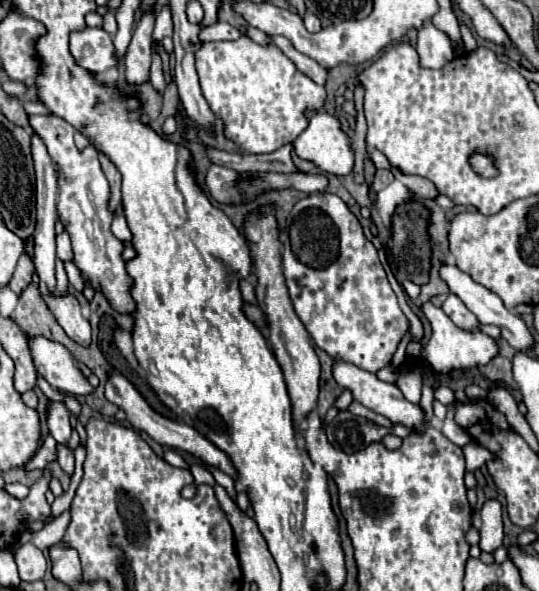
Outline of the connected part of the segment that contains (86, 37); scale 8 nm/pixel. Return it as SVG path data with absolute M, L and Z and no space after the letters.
M84 29L70 35L70 53L84 69L96 73L102 83L115 85L119 78L118 57L112 35L104 29Z

